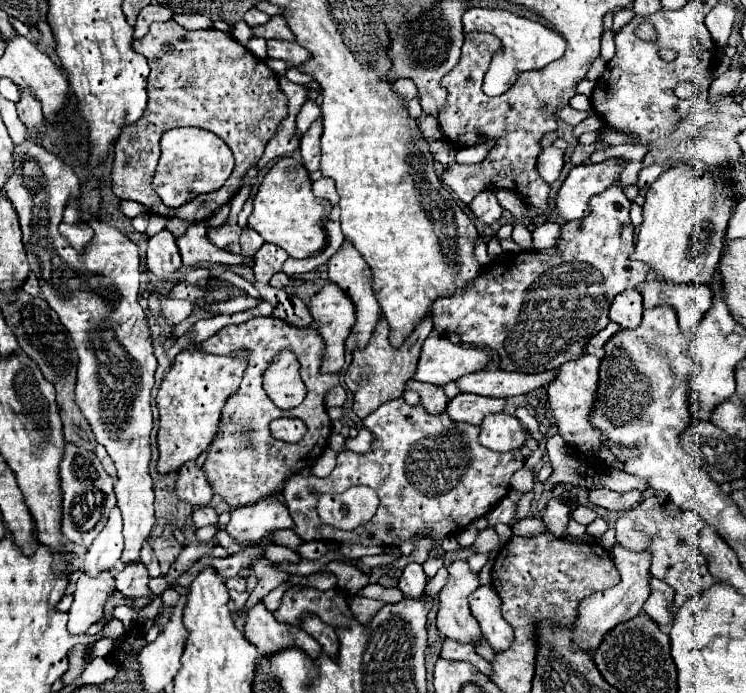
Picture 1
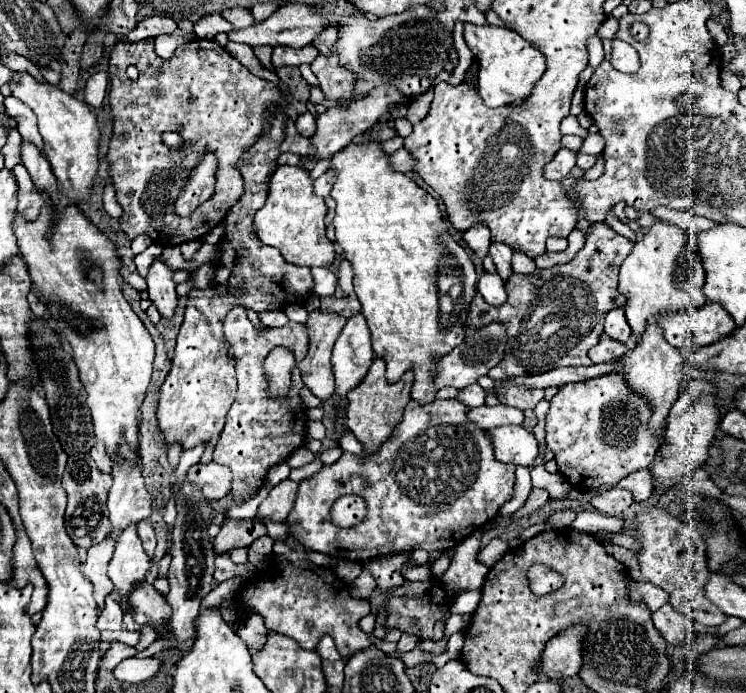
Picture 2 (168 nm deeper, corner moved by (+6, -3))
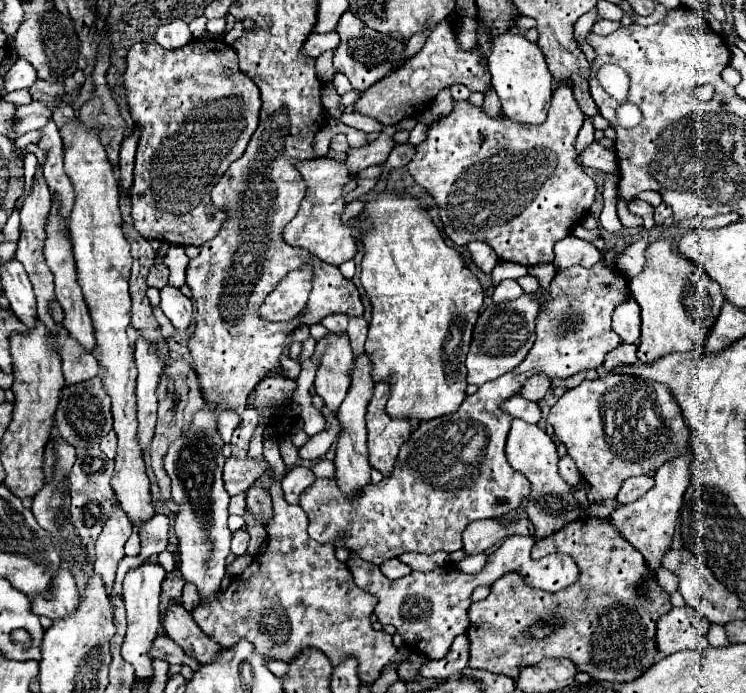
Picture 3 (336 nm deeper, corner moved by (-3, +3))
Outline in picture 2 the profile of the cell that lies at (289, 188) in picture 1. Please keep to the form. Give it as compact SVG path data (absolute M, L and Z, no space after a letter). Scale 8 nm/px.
M281 165L269 181L267 201L255 213L253 227L257 237L265 245L279 249L287 263L305 267L327 267L335 259L333 243L326 236L327 212L328 208L323 197L313 195L313 181L309 177L309 171L301 167Z

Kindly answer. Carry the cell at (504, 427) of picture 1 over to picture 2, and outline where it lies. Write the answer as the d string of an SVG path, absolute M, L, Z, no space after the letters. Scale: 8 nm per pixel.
M503 425L487 431L495 459L503 463L515 463L531 467L533 459L537 457L537 439L521 425Z

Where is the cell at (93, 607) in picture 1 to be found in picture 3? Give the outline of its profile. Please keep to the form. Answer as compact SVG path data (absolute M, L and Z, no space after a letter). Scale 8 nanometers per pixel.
M116 505L116 509L112 509L112 517L108 517L100 537L96 539L96 555L94 555L96 557L94 569L96 573L102 575L108 591L112 591L116 567L124 557L124 543L128 541L130 535L132 535L132 527L128 523L128 517Z

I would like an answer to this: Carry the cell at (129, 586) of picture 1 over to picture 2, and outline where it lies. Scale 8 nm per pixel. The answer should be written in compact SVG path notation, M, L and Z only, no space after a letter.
M143 581L131 593L131 613L133 613L135 623L139 625L151 623L155 631L159 631L161 627L159 623L163 623L163 619L171 615L171 607L167 605L165 597L153 585Z

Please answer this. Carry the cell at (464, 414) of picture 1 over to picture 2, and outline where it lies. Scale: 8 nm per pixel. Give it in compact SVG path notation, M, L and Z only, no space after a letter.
M497 403L497 405L481 405L481 407L473 407L467 411L467 419L473 421L479 429L487 431L499 425L521 425L523 423L523 411Z

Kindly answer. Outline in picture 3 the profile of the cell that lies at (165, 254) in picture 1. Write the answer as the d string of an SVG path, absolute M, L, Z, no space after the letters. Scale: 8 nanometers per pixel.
M168 285L160 291L160 295L162 295L160 309L172 321L172 325L174 325L176 331L184 331L192 323L192 319L194 319L192 317L192 311L194 311L192 301L188 297L184 297L180 293L180 289L168 287Z

